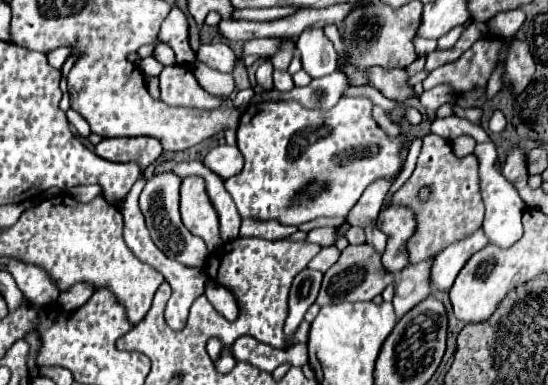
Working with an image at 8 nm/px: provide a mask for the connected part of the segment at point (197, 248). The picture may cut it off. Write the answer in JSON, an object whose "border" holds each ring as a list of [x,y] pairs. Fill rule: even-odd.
{"border":[[[164,172],[164,174],[156,174],[152,176],[142,194],[140,194],[140,210],[146,218],[146,228],[150,230],[152,242],[172,260],[190,266],[190,268],[204,268],[206,266],[206,258],[208,258],[208,250],[206,244],[202,244],[202,238],[190,234],[186,230],[186,226],[180,220],[180,210],[178,210],[178,202],[180,202],[180,178],[176,174]]]}

